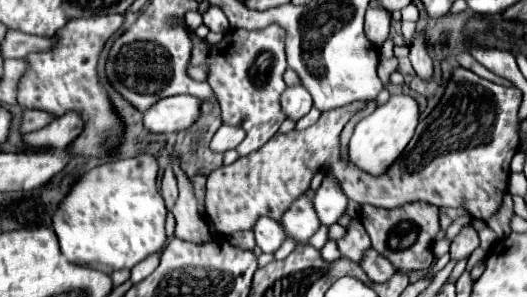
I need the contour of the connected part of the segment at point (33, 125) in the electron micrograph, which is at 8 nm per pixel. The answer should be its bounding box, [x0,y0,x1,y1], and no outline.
[20,109,54,133]

